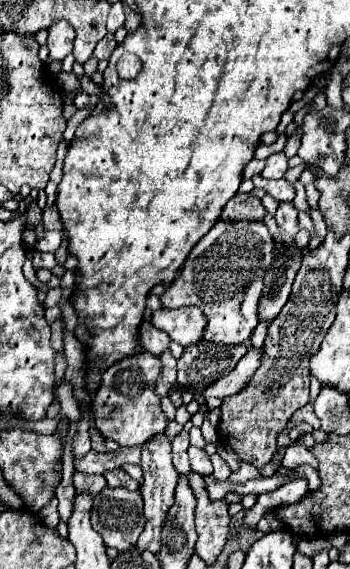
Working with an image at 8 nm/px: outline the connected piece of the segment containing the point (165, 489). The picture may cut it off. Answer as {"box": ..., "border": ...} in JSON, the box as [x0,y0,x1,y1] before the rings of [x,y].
{"box":[137,433,179,553],"border":[[[165,433],[155,435],[151,441],[141,445],[143,457],[141,457],[141,467],[143,467],[143,487],[141,487],[141,495],[145,501],[145,527],[143,533],[137,541],[139,549],[147,549],[157,553],[161,547],[161,525],[163,525],[163,517],[167,513],[167,509],[173,503],[173,493],[177,487],[177,477],[179,473],[175,471],[173,463],[171,463],[171,441],[167,439]]]}

